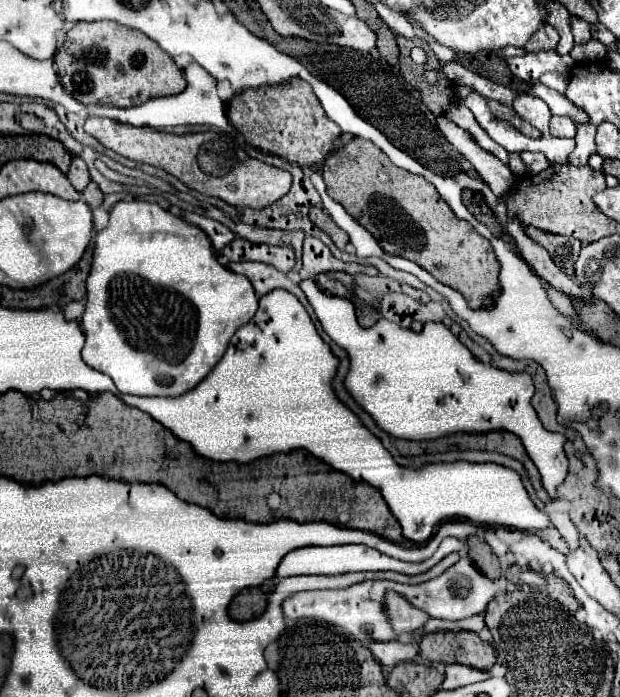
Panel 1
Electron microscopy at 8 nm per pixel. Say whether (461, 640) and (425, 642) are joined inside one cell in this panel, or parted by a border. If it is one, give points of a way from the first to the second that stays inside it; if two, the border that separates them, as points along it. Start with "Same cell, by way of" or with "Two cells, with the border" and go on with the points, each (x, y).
Same cell, by way of (444, 644)

